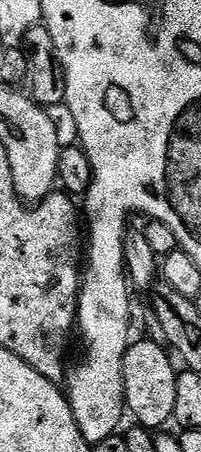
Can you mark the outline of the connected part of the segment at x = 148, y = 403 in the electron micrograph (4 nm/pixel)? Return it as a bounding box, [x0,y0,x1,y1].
[123,340,179,431]

